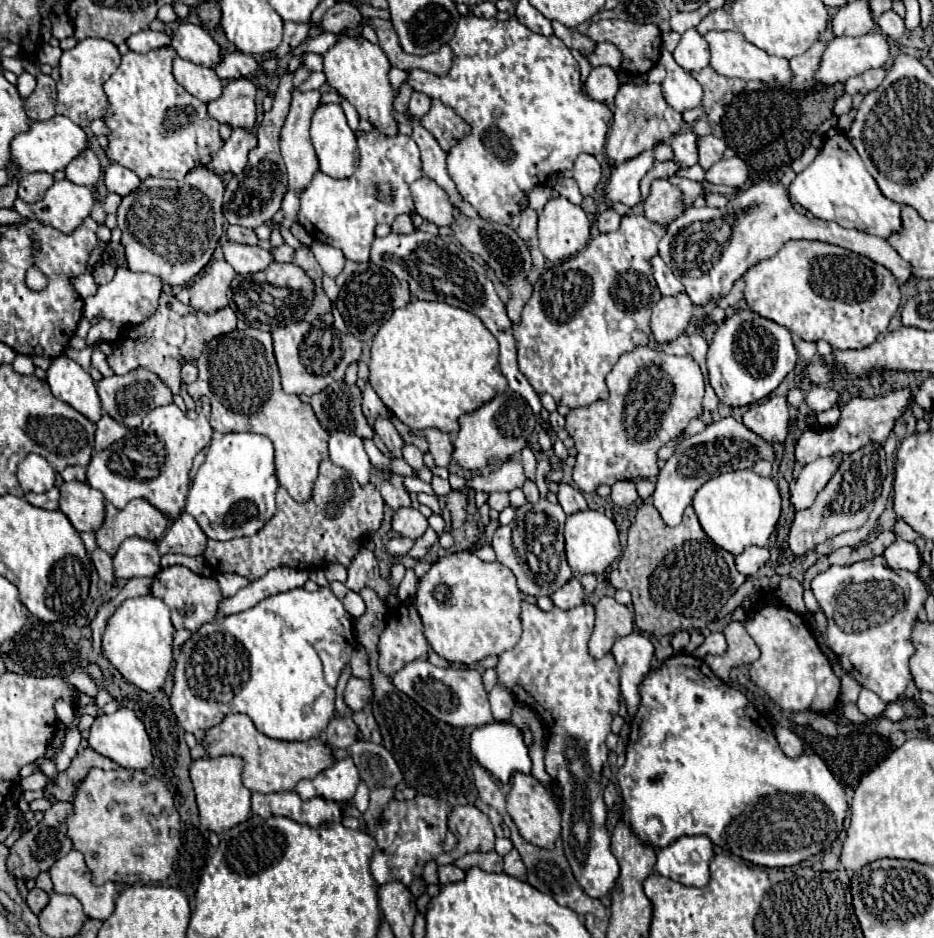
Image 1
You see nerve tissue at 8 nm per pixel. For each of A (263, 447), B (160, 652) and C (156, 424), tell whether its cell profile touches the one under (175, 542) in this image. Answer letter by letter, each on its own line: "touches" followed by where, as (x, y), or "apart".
A: touches (198, 524)
B: apart
C: touches (178, 518)

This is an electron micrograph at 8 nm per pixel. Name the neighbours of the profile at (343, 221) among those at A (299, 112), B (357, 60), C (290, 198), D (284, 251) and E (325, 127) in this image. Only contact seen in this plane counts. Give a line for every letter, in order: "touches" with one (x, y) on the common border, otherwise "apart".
A: touches (311, 181)
B: touches (384, 133)
C: touches (299, 207)
D: apart
E: touches (356, 167)

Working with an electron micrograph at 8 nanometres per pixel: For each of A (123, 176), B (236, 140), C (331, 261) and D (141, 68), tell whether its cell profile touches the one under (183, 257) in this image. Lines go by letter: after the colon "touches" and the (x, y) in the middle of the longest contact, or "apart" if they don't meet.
A: touches (133, 190)
B: touches (213, 172)
C: apart
D: touches (167, 178)

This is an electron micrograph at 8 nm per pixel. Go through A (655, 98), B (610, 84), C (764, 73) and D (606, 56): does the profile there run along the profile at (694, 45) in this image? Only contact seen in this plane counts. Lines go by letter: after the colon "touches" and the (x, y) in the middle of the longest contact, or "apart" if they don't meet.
A: apart
B: apart
C: touches (709, 49)
D: apart

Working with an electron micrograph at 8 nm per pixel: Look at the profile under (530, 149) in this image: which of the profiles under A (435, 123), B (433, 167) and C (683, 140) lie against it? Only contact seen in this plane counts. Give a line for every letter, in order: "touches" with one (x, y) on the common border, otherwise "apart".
A: touches (460, 116)
B: touches (457, 188)
C: apart

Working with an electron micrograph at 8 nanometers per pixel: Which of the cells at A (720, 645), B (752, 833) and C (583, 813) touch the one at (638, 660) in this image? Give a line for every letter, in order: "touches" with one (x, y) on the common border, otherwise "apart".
A: apart
B: touches (640, 696)
C: touches (619, 673)

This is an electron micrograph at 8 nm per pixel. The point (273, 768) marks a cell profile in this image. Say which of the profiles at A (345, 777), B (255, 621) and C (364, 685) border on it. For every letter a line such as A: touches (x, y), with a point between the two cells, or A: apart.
A: touches (315, 776)
B: touches (257, 729)
C: apart

